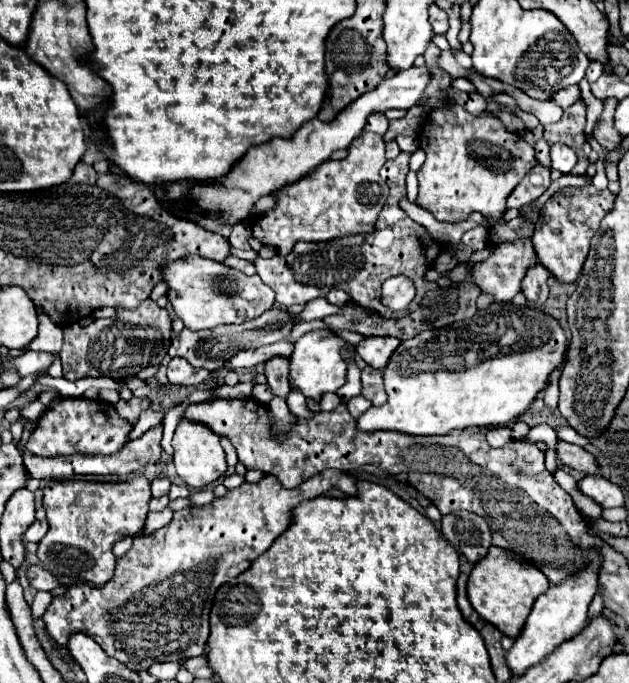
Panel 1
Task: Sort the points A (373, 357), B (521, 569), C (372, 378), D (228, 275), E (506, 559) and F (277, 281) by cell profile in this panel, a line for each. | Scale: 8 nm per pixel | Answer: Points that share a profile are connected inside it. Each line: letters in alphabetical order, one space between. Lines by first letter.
A
B E
C
D
F

